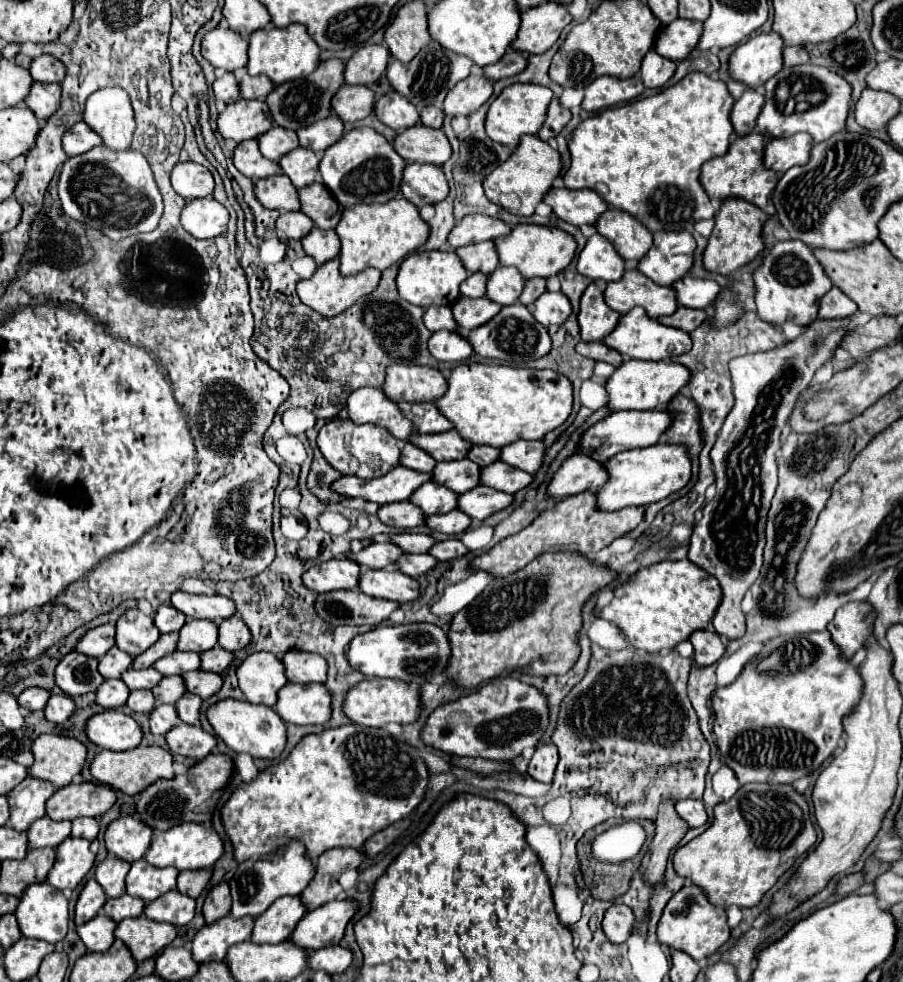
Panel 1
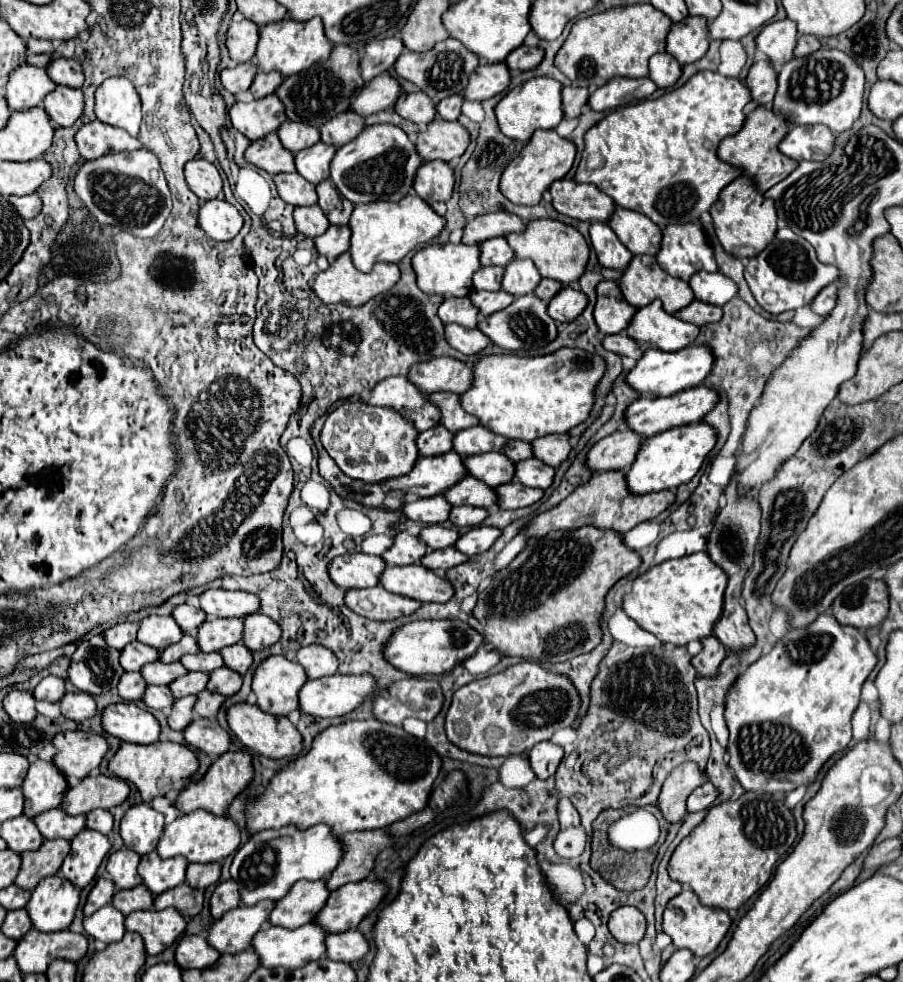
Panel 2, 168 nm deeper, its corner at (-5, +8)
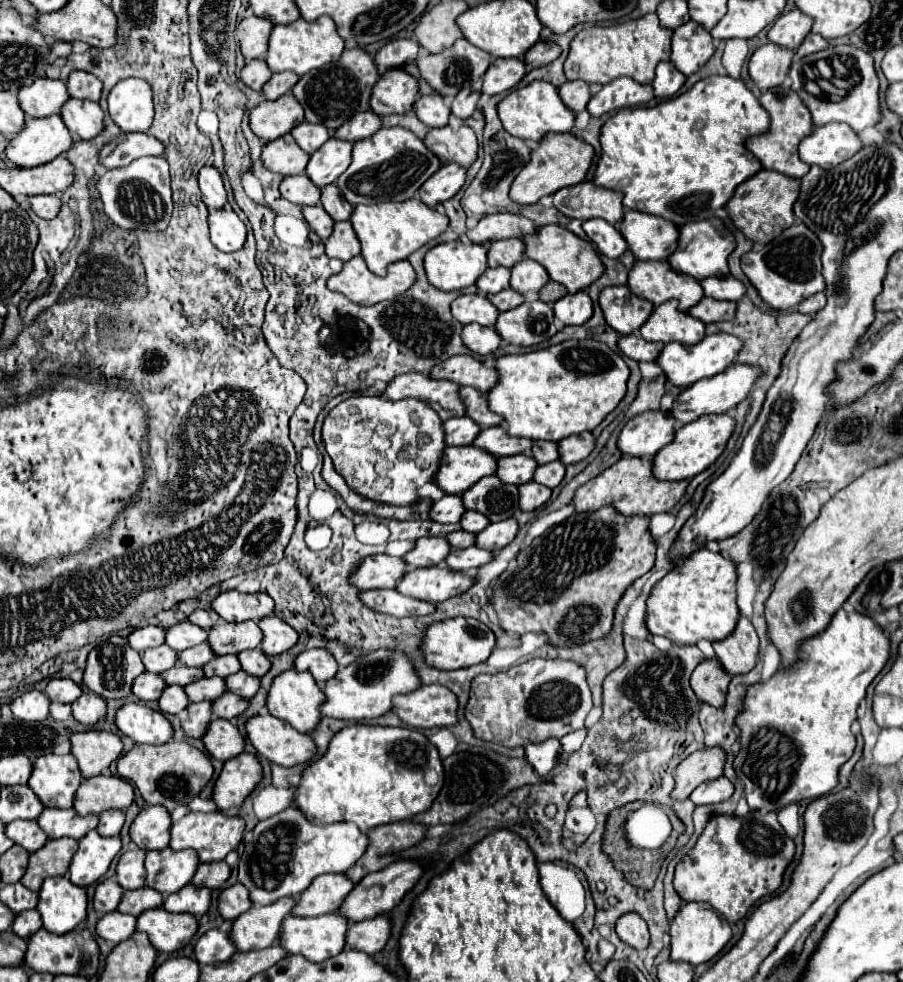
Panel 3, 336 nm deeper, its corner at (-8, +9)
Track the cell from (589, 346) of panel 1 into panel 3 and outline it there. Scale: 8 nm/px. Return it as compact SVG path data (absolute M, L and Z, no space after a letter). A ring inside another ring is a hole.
M632 333L632 335L622 335L618 341L620 351L634 359L634 361L656 361L660 351L662 351L662 343L648 343L642 339L640 333Z

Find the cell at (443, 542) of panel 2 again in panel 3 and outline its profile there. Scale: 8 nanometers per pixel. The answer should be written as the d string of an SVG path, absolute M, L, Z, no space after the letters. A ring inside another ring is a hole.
M454 531L448 535L448 541L454 549L466 549L476 543L476 535L468 533L468 531Z

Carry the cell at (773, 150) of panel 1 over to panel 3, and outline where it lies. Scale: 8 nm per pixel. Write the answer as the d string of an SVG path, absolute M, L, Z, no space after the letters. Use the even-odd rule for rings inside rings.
M828 123L816 127L814 133L800 143L798 153L808 165L832 169L858 153L858 149L862 149L862 141L846 123Z

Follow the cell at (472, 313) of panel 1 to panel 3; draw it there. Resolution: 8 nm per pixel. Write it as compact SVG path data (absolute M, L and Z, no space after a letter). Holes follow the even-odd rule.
M504 289L502 293L488 295L488 299L490 299L500 311L510 311L510 309L514 309L514 307L518 307L518 305L524 303L524 297L522 297L518 291L514 291L514 289Z

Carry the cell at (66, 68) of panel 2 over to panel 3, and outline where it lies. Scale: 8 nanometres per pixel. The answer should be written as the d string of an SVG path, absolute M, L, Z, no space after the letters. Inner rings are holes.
M74 71L68 77L68 91L76 99L88 99L88 101L100 101L102 95L102 81L98 77L84 73L84 71Z

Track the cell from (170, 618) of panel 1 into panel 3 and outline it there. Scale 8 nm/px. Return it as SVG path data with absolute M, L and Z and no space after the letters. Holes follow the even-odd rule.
M196 609L188 619L190 619L190 623L200 625L206 631L212 629L220 621L220 617L218 617L218 613L214 609Z

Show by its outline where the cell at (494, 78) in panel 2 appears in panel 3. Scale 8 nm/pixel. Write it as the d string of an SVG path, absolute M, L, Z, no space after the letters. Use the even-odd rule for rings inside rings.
M494 59L486 75L482 77L482 93L498 95L514 89L526 75L526 63L522 59Z

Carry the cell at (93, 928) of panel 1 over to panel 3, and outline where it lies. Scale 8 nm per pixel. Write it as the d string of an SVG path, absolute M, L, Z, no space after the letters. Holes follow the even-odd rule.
M120 911L106 913L104 917L100 917L100 921L96 925L96 933L110 943L126 941L128 937L132 937L134 931L136 931L136 917L124 915Z

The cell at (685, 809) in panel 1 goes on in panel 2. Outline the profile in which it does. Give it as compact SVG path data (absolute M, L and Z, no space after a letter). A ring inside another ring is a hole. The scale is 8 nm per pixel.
M705 782L703 786L695 788L695 790L689 794L689 798L687 798L687 810L689 810L689 812L707 810L707 808L713 804L715 798L717 798L717 790L713 788L713 784Z

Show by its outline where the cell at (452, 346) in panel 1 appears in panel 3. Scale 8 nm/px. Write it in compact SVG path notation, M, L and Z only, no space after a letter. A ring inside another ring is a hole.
M470 323L462 329L462 341L470 351L478 355L488 355L500 347L502 339L498 337L494 327L482 327L482 325Z

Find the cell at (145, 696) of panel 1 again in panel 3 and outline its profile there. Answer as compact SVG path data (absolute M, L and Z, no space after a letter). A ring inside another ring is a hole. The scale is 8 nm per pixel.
M168 685L162 693L162 697L158 699L158 705L164 713L172 713L172 715L178 715L180 711L184 711L188 707L190 699L186 697L186 691L184 687L180 685Z

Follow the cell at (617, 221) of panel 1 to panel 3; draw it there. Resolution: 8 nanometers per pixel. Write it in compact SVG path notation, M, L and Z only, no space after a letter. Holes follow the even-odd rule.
M626 211L620 233L634 257L642 261L666 261L678 249L678 227L650 213Z

